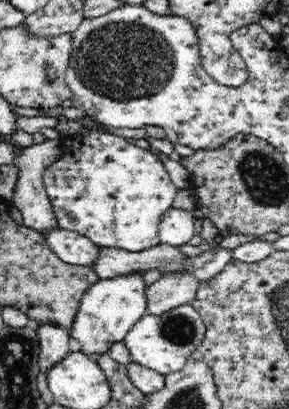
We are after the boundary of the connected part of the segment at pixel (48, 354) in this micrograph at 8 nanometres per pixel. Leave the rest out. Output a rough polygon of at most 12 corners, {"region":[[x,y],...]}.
{"region":[[36,327],[40,372],[46,373],[70,352],[69,329]]}

